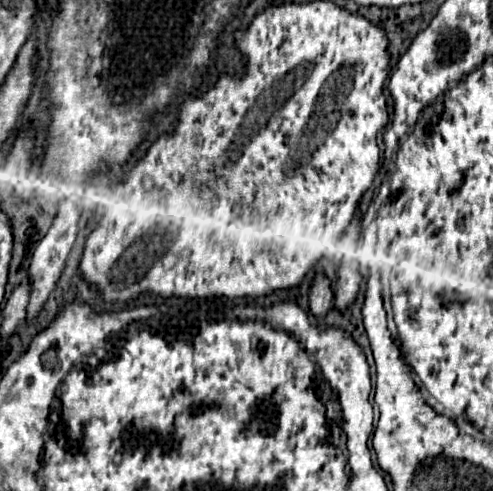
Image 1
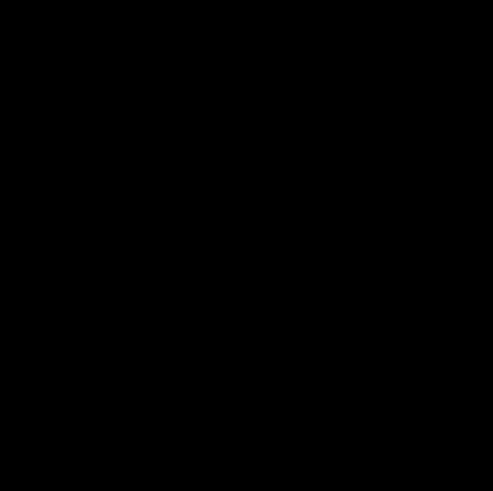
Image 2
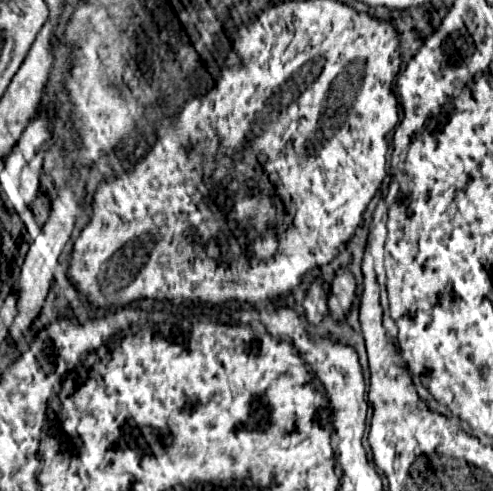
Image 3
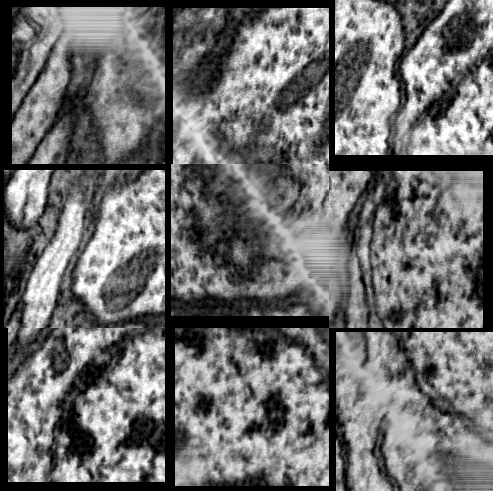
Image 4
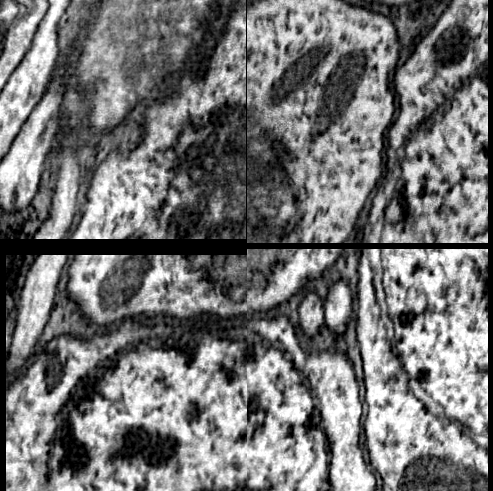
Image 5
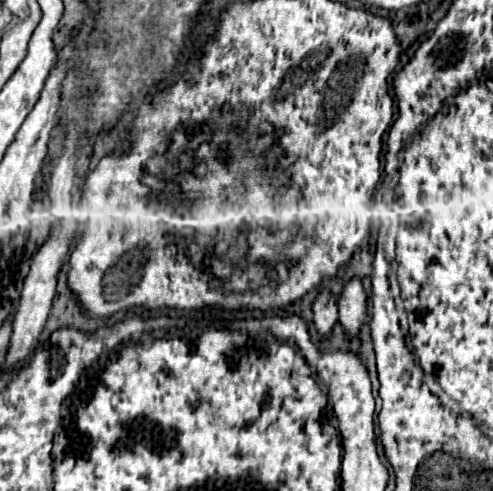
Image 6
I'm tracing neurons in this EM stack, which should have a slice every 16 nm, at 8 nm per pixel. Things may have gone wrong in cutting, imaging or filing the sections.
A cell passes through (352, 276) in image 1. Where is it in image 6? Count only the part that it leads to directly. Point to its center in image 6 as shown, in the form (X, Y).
(352, 303)

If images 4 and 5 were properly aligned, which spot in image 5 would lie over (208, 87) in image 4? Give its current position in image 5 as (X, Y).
(203, 78)

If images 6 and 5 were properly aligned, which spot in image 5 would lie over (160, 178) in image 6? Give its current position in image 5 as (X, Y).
(167, 170)

